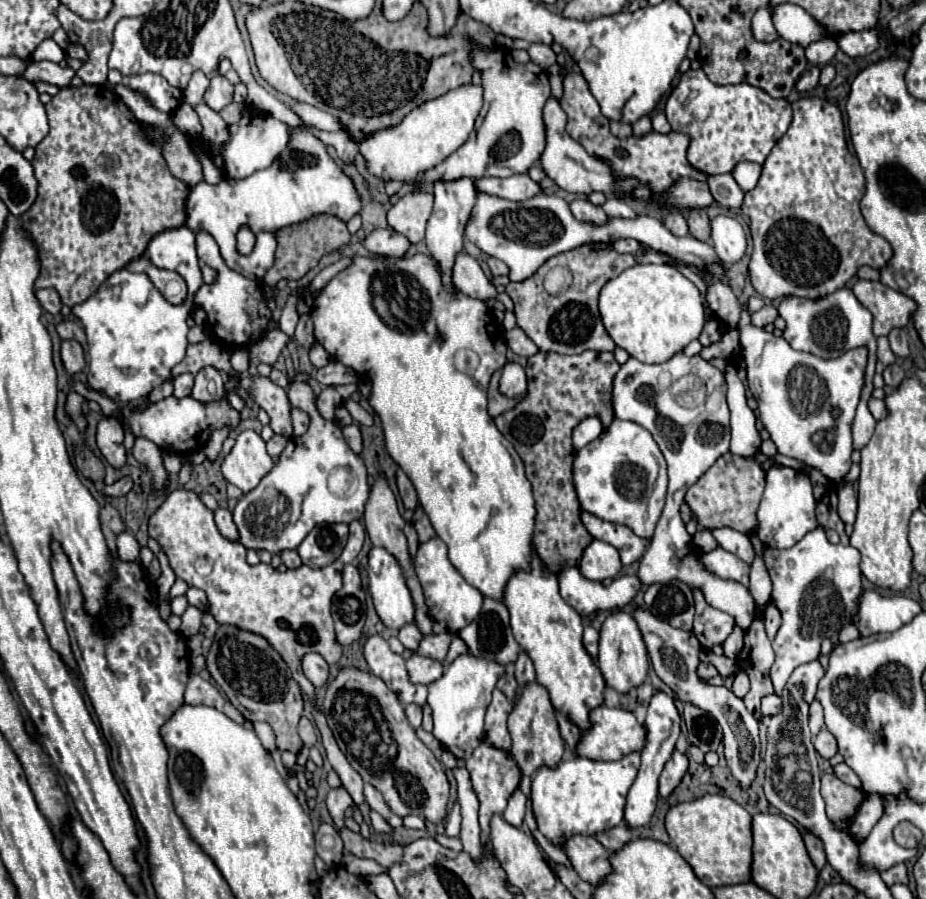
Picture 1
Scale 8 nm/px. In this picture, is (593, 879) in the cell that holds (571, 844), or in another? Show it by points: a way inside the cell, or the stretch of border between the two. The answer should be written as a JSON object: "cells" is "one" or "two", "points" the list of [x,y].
{"cells":"one","points":[[579,865]]}

